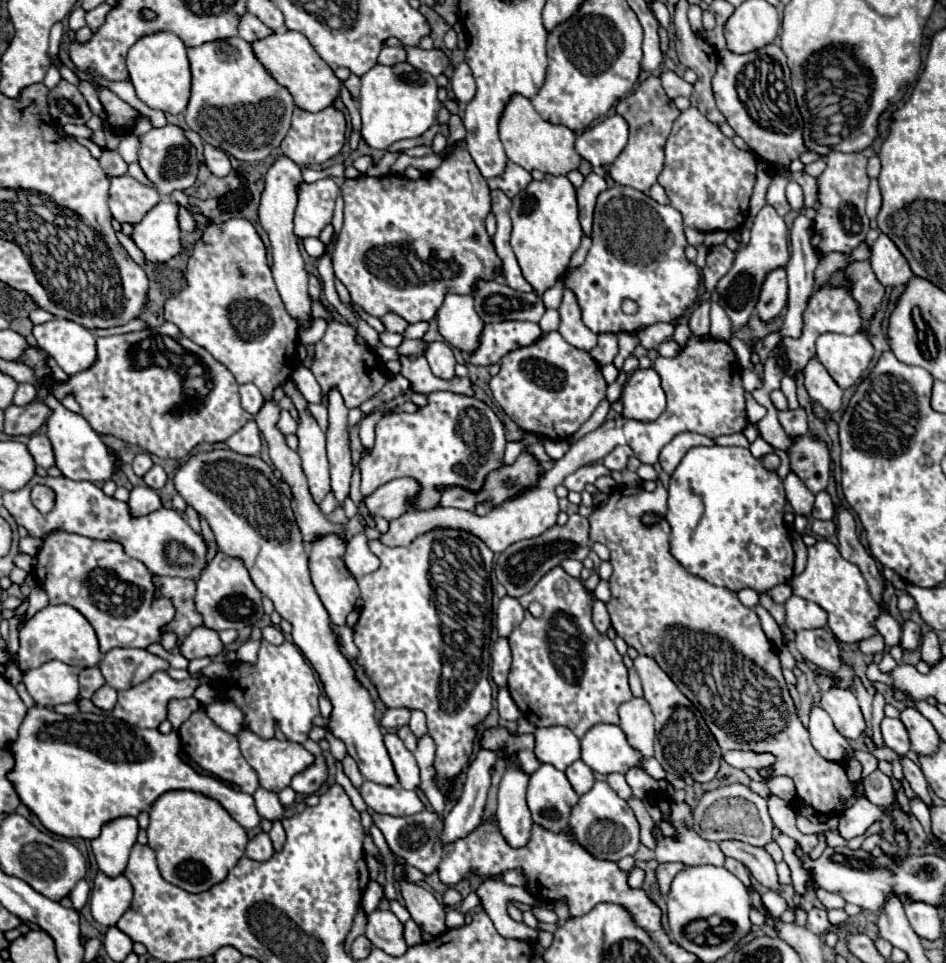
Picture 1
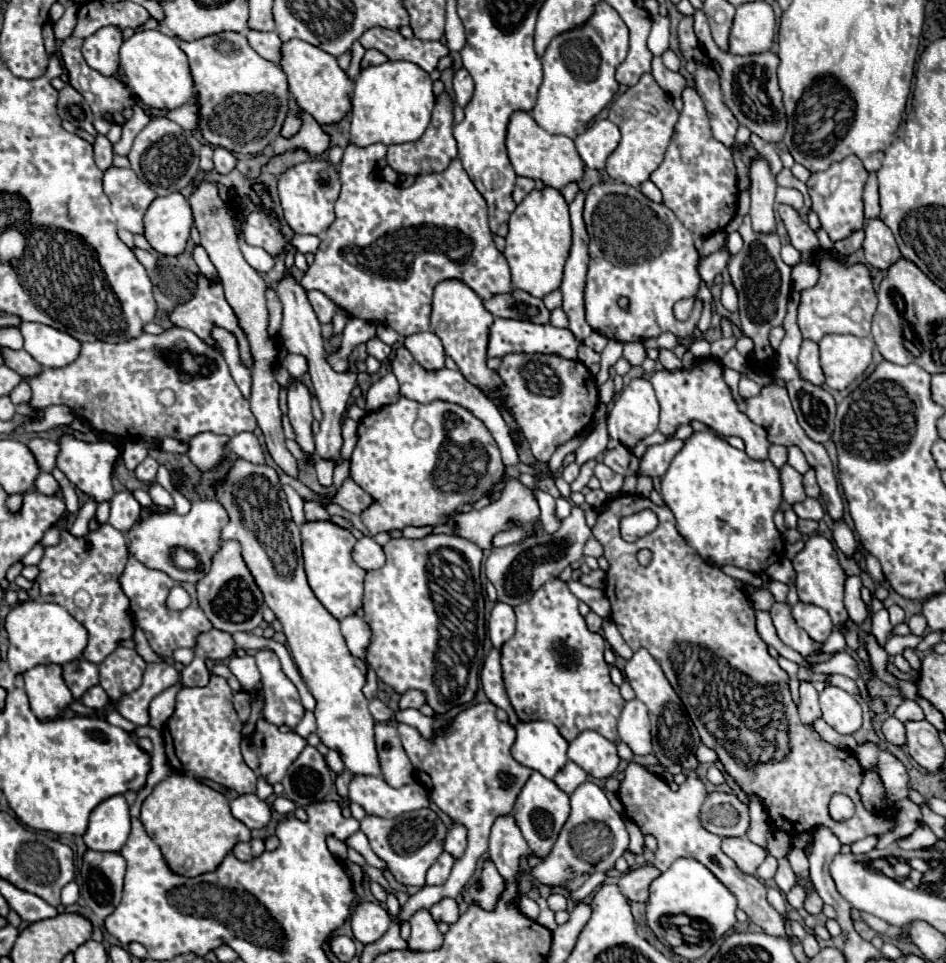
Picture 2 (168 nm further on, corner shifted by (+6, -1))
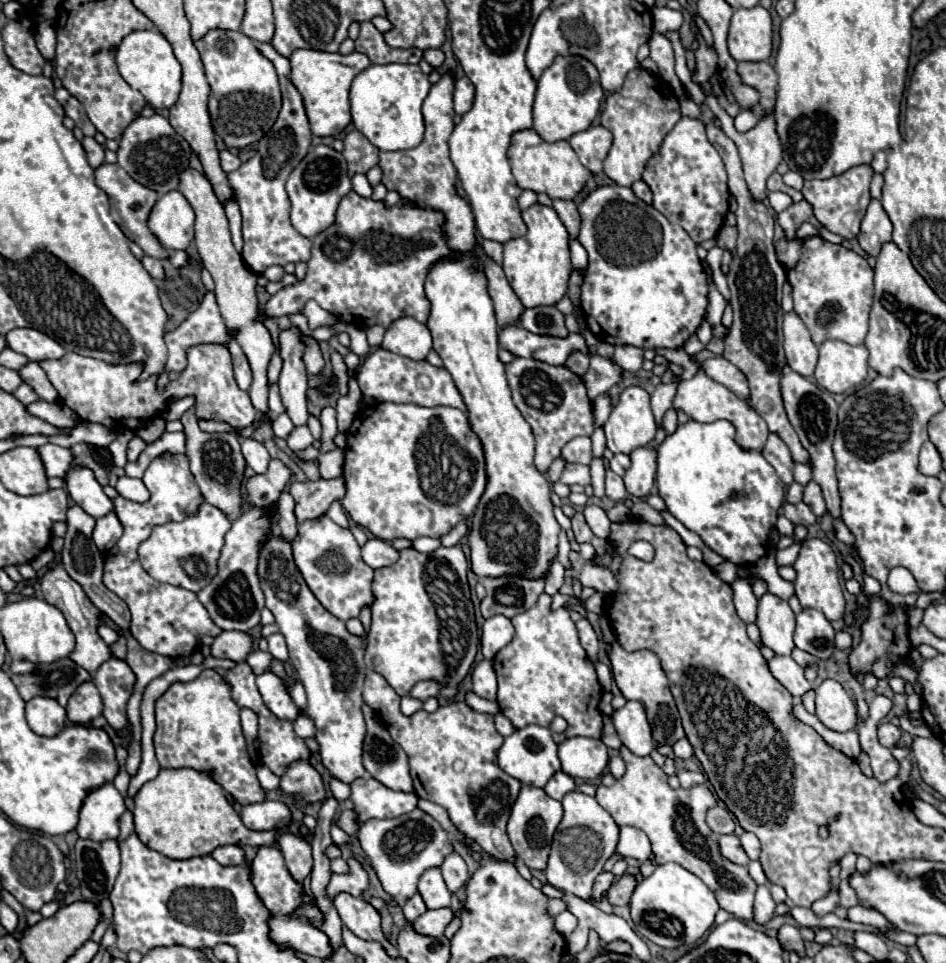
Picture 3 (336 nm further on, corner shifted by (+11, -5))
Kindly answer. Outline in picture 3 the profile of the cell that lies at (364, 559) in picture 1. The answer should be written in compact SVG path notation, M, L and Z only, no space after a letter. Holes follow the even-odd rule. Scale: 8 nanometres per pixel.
M370 538L364 546L362 546L362 560L370 566L370 568L384 568L390 566L398 560L398 552L380 538Z

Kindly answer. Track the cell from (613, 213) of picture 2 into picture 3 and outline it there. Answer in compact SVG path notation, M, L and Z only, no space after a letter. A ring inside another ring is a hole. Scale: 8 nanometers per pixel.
M618 184L592 190L578 204L578 212L582 218L578 240L590 258L582 288L582 310L592 334L612 346L630 344L642 350L684 346L704 320L708 306L706 272L696 256L696 242L684 228L670 224L654 206L642 202L630 188Z

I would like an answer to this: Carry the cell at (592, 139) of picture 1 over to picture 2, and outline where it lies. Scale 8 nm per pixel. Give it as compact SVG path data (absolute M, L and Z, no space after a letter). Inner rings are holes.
M597 120L575 138L575 146L587 168L605 170L605 162L609 154L617 148L619 138L619 128L613 122Z

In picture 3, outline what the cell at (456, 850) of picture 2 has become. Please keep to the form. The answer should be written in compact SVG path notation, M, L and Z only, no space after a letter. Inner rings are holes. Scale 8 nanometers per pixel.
M452 852L444 858L444 864L440 866L442 870L442 876L444 876L444 882L448 886L450 892L456 892L460 886L466 884L468 880L468 870L466 870L466 862L462 860L460 854Z

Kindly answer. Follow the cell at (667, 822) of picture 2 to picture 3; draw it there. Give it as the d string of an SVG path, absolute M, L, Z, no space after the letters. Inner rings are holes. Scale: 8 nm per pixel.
M622 746L620 756L626 762L626 774L614 782L614 786L606 788L600 786L596 792L598 804L614 818L618 826L628 824L642 830L656 856L656 864L678 862L698 878L716 894L720 908L738 916L740 920L754 922L754 894L756 882L750 878L748 868L732 864L730 860L722 858L716 834L706 824L706 810L716 804L716 798L708 790L708 786L692 786L682 790L672 790L666 782L666 774L662 768L654 764L650 756L634 756L628 748Z

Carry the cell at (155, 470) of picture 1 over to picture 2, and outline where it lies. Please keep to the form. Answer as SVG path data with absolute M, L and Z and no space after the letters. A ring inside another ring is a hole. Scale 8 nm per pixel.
M147 456L147 458L145 458L145 460L135 468L135 474L137 474L137 478L143 480L143 482L155 482L157 468L159 468L159 464L153 462L153 458Z

